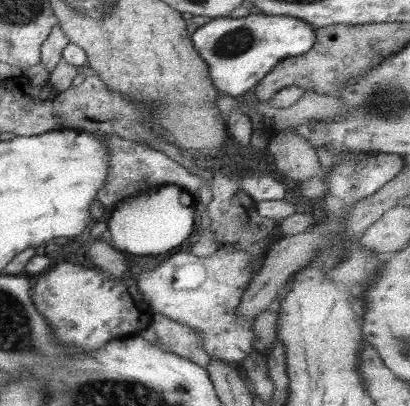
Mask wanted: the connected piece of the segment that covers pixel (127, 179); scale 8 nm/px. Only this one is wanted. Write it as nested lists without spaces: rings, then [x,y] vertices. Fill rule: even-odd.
[[[101,132],[90,133],[97,139],[100,139],[109,150],[107,177],[105,183],[99,188],[97,196],[95,196],[106,210],[115,208],[119,202],[131,198],[131,196],[141,194],[141,192],[147,192],[147,190],[156,188],[157,186],[166,186],[167,184],[178,186],[182,191],[189,193],[194,201],[197,200],[200,188],[204,188],[204,180],[198,175],[188,173],[184,167],[166,157],[164,153],[152,149],[146,144],[122,140],[113,134],[101,134]]]

